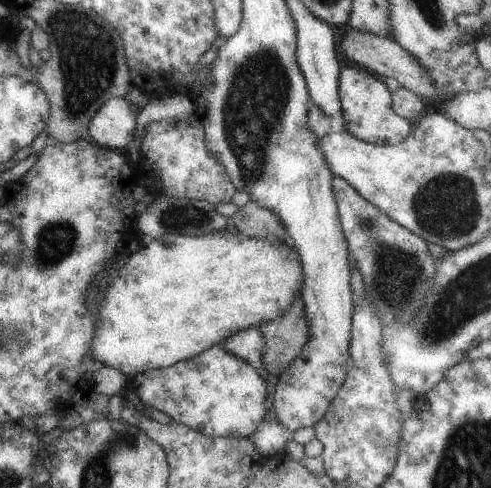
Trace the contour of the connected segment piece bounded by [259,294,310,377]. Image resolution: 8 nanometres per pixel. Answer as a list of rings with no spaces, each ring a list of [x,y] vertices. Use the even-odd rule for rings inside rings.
[[[298,294],[280,318],[260,324],[259,330],[266,346],[259,364],[264,364],[268,373],[275,377],[286,371],[286,366],[290,366],[308,341],[310,326],[305,308],[301,294]]]

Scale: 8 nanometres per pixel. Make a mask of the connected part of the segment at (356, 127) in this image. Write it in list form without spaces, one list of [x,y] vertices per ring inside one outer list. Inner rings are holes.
[[[344,66],[338,78],[342,104],[343,130],[357,140],[376,145],[394,145],[402,142],[413,130],[413,123],[396,115],[391,106],[391,93],[383,78],[356,66]]]

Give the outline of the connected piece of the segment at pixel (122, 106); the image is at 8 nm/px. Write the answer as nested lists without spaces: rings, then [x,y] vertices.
[[[112,98],[92,116],[87,139],[106,150],[124,153],[135,138],[137,116],[138,108],[128,98]]]

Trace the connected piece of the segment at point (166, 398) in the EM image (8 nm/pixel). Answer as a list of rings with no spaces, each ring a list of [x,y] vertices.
[[[214,344],[193,358],[168,367],[146,370],[130,382],[147,408],[164,412],[176,423],[210,437],[249,438],[266,418],[267,383],[252,366]]]

